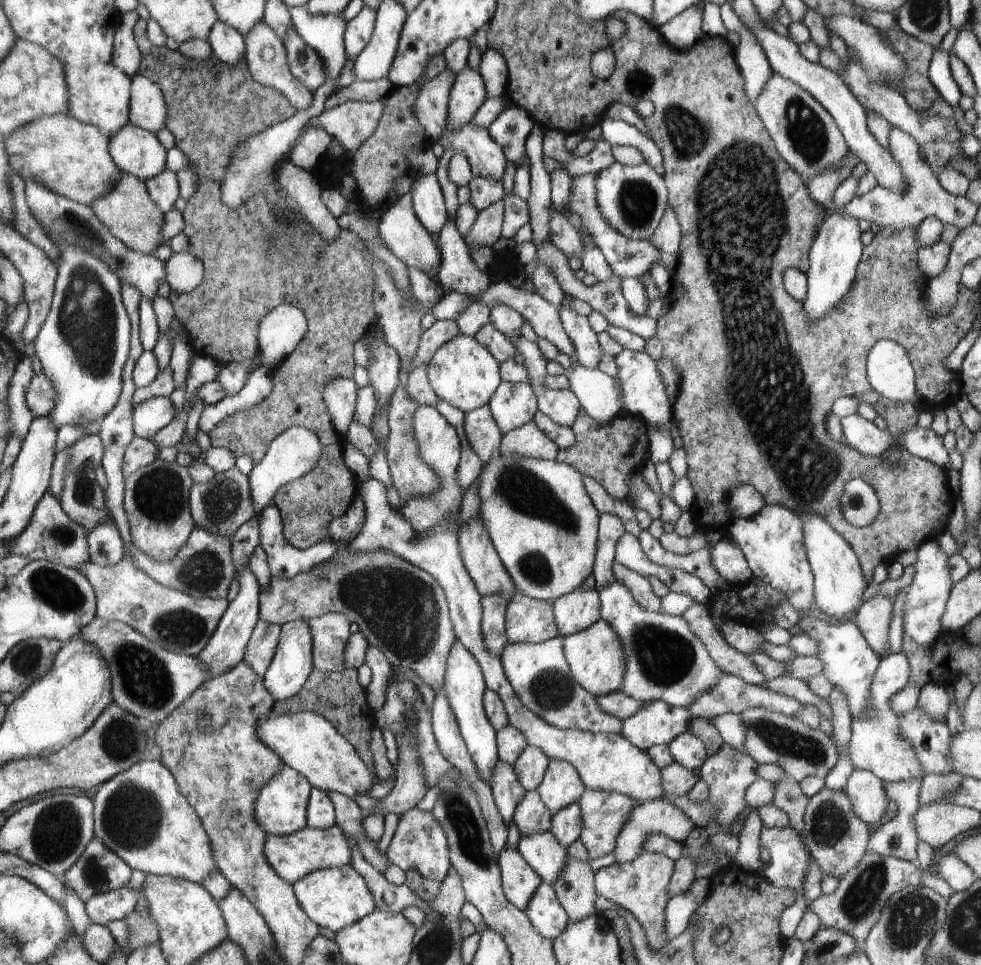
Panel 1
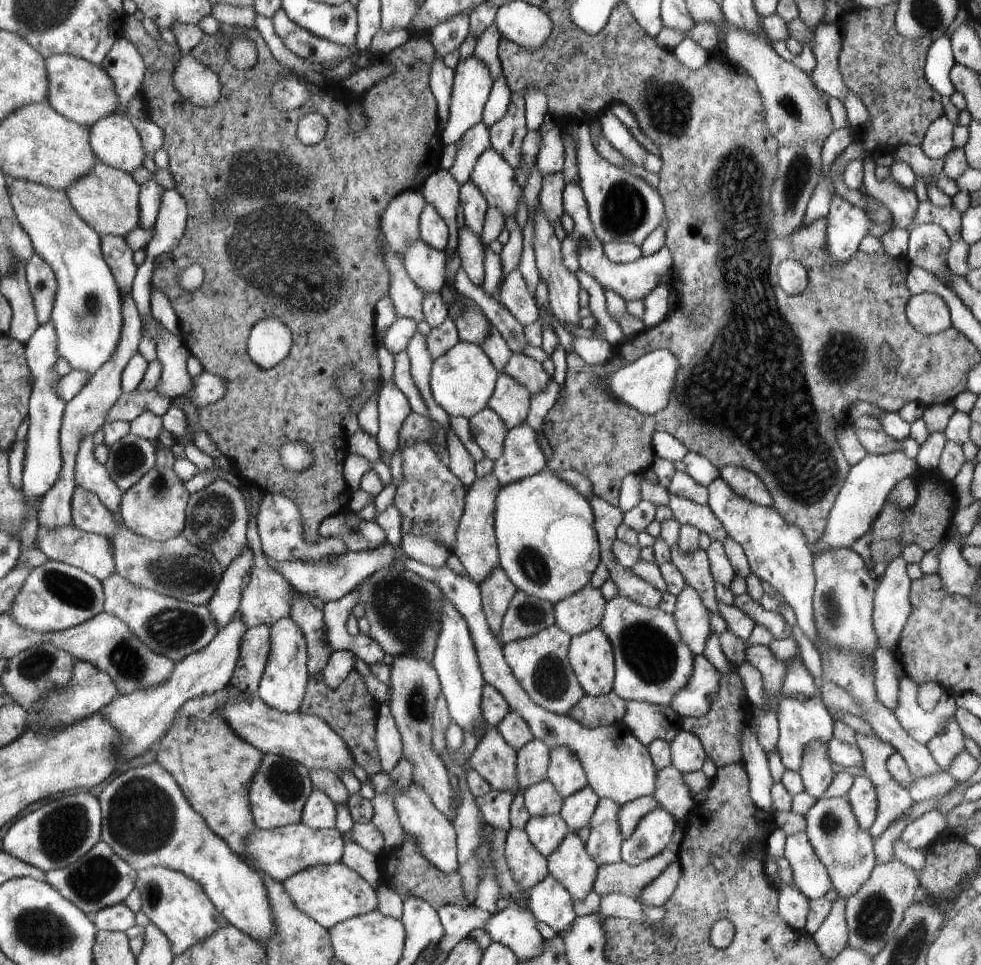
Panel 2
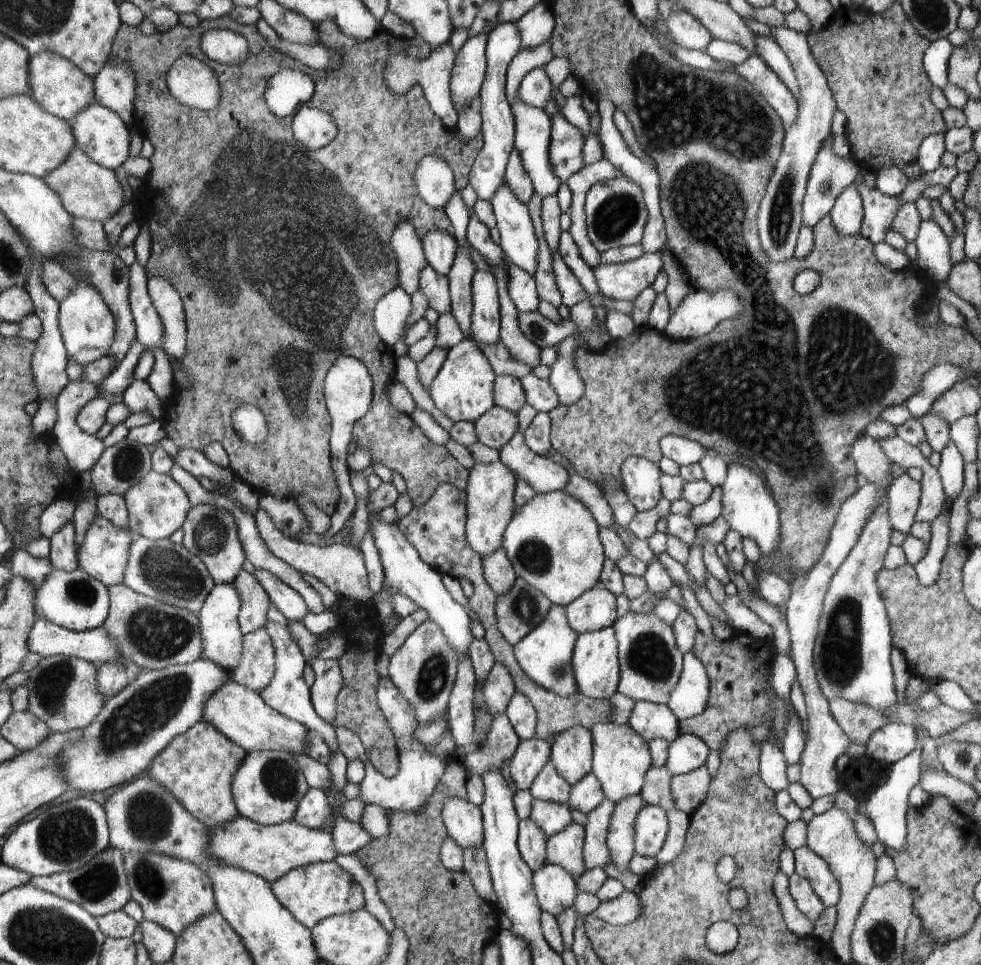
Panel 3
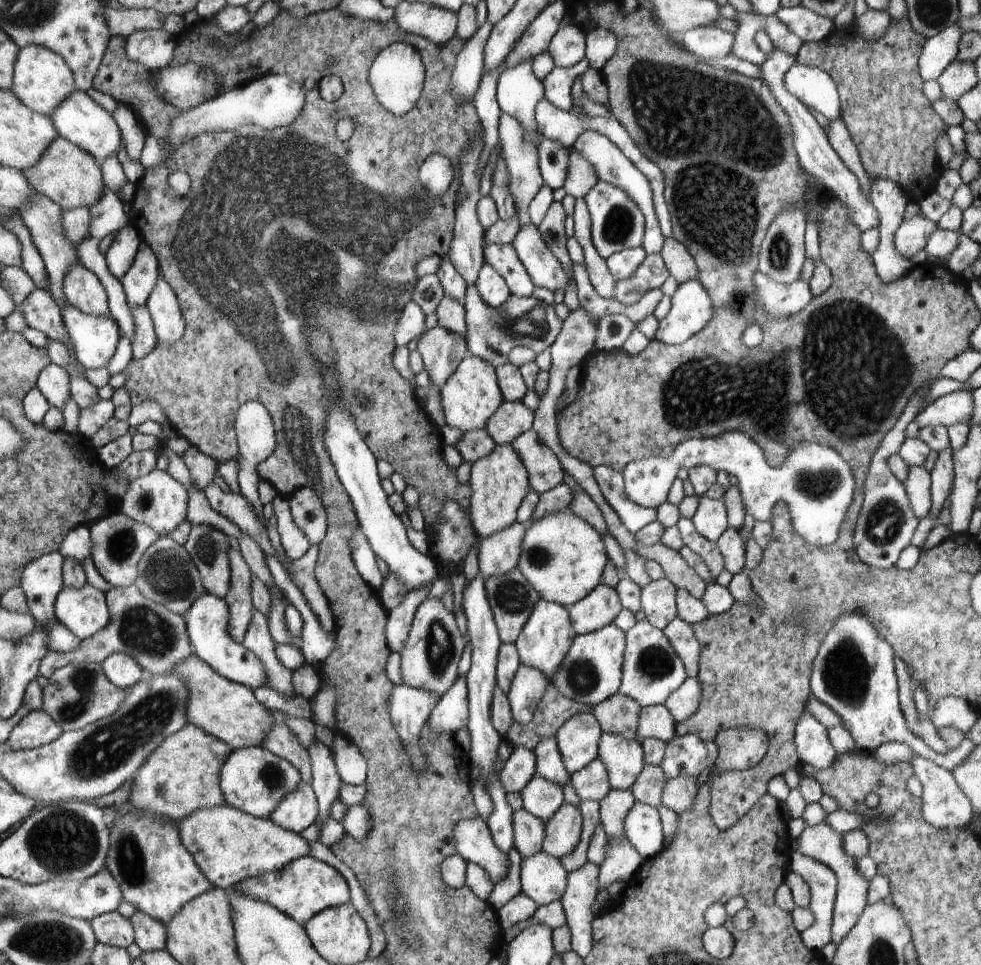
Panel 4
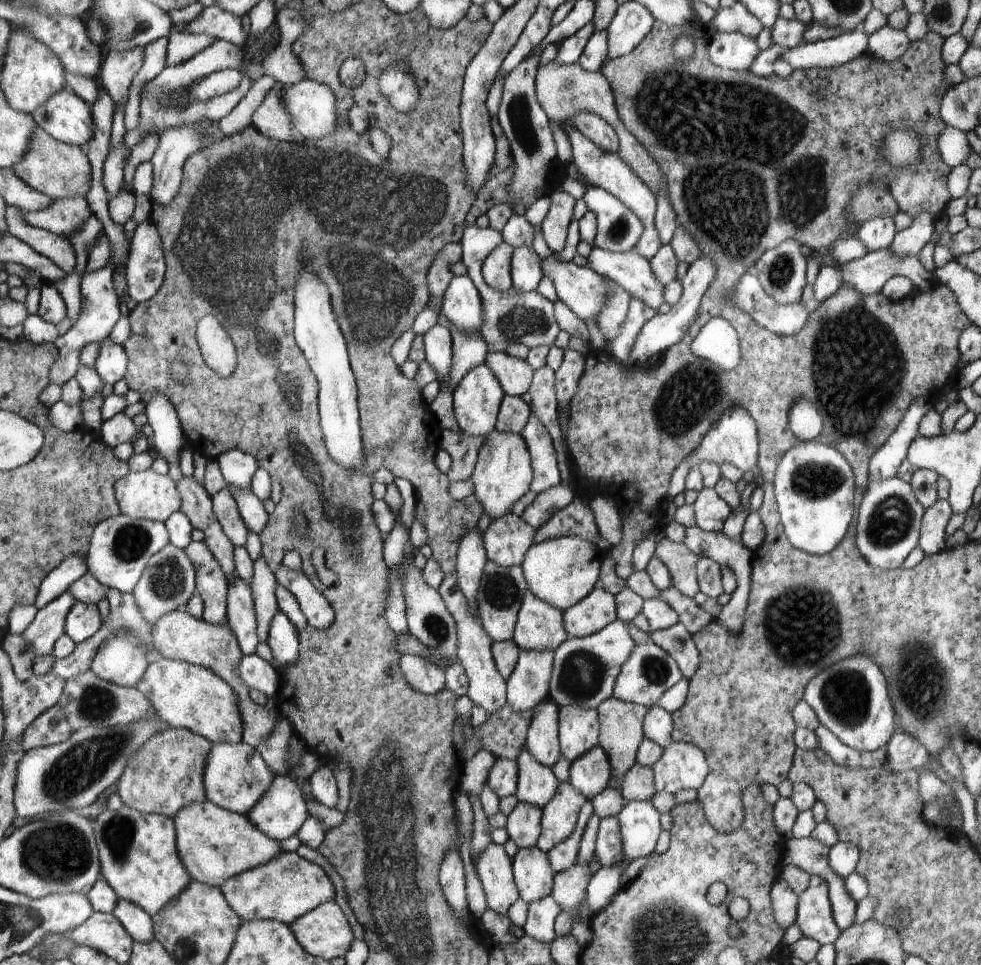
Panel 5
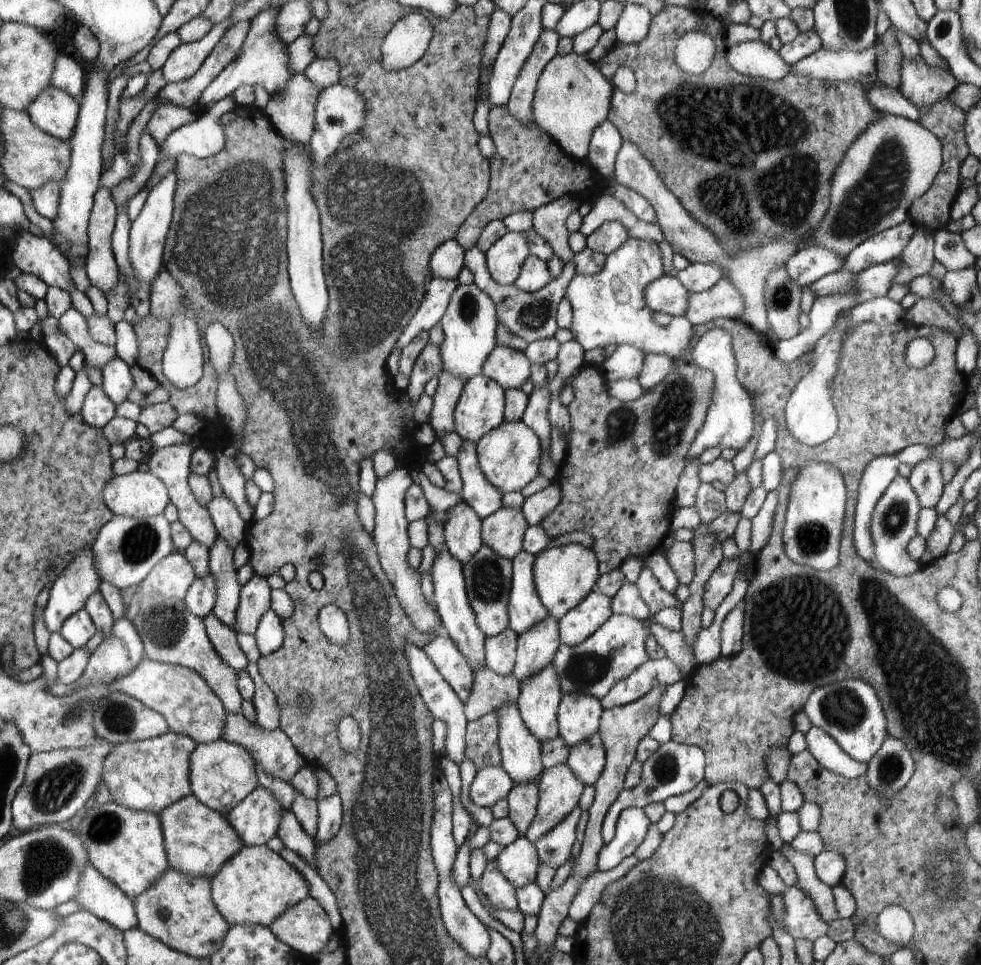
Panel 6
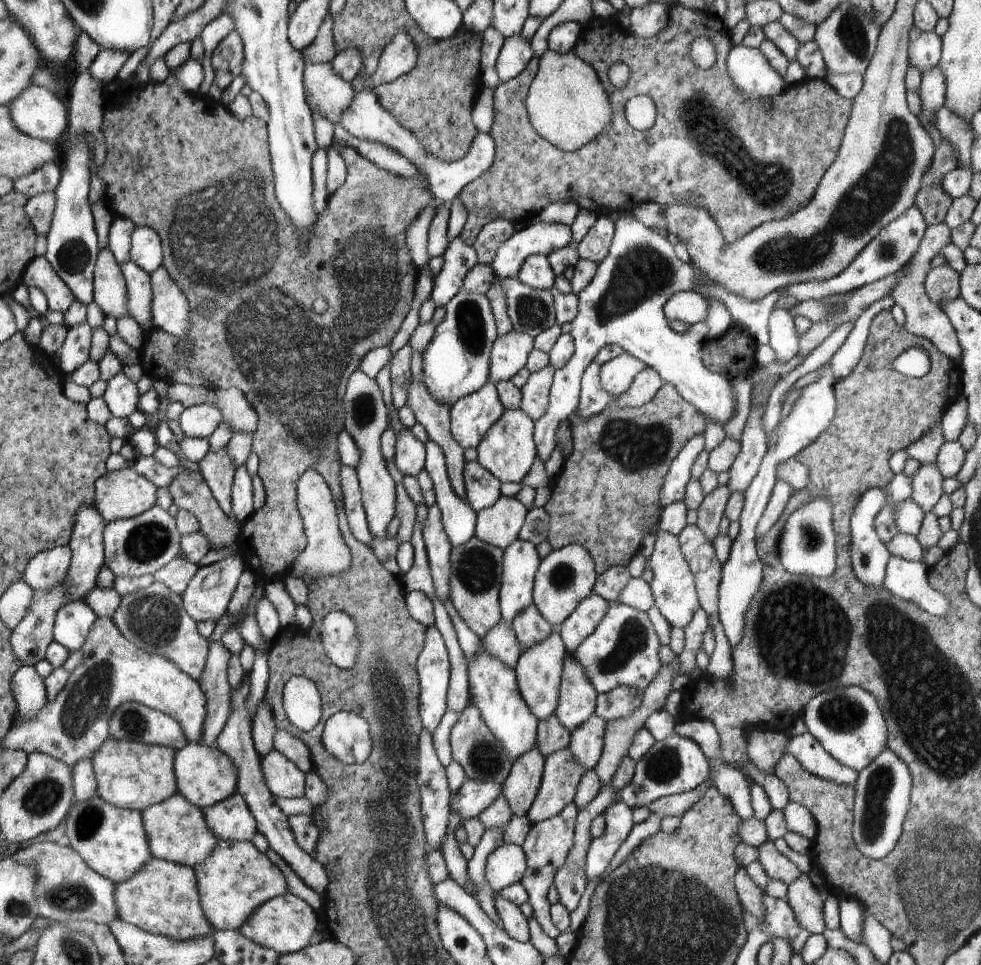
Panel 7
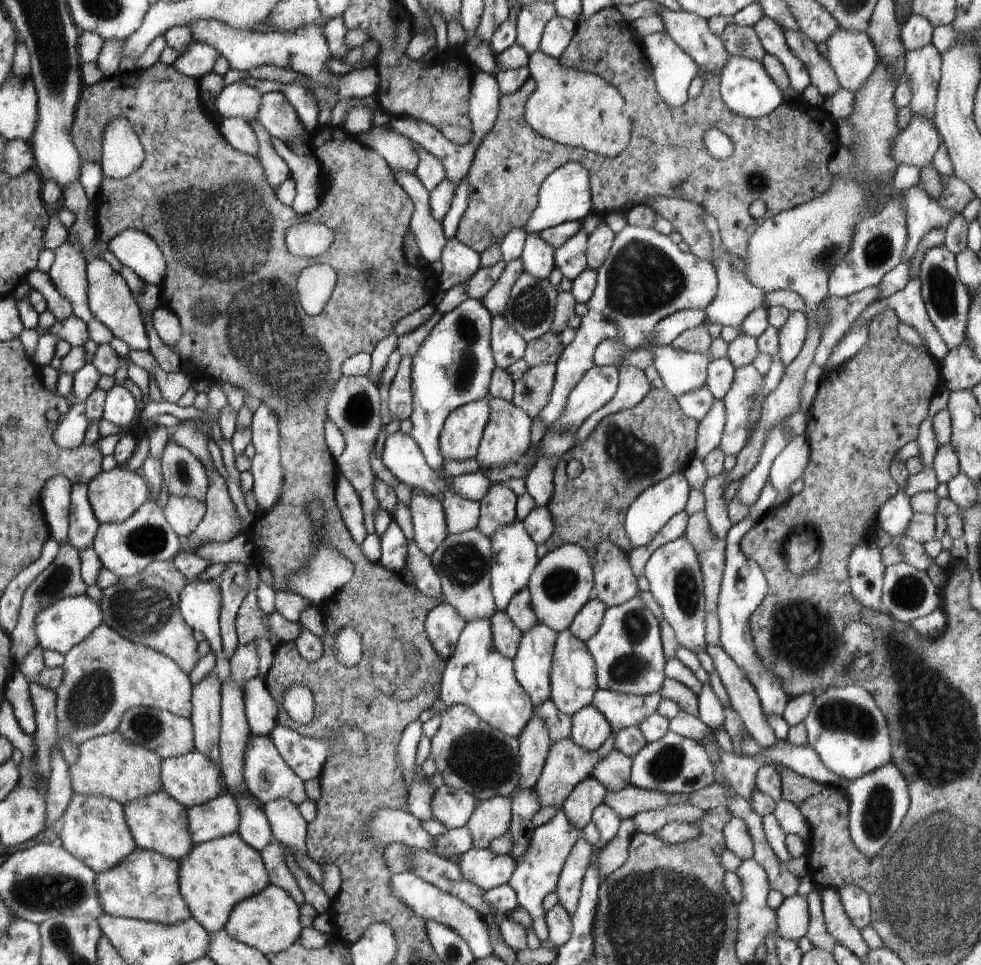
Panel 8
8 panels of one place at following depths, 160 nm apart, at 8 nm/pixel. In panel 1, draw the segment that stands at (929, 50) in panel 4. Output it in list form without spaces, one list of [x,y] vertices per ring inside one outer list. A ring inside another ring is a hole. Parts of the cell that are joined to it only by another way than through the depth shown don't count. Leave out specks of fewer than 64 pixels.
[[[935,50],[929,63],[928,77],[941,98],[950,107],[957,108],[964,95],[952,77],[948,58],[950,58],[949,52]]]

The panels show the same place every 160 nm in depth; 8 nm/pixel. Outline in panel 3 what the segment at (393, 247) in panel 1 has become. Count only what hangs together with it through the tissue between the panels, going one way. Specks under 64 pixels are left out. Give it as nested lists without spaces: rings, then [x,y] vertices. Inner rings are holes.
[[[426,265],[419,278],[419,289],[428,299],[429,306],[438,314],[451,313],[451,296],[449,293],[449,280],[438,274],[430,265]]]

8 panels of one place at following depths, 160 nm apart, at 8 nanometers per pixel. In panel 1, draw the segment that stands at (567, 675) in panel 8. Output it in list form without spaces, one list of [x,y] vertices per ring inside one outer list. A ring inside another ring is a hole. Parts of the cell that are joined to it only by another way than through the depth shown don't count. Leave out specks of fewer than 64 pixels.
[[[550,760],[536,792],[540,794],[540,800],[544,802],[544,808],[550,812],[550,816],[554,816],[577,802],[584,790],[585,786],[574,766],[570,766],[568,762]]]

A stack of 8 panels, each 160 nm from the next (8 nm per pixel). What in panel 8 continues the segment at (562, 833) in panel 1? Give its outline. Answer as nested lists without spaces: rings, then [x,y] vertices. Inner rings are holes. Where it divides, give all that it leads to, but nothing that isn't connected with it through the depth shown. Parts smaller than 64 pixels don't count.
[[[589,704],[571,716],[571,739],[580,748],[597,751],[614,730],[602,713]]]

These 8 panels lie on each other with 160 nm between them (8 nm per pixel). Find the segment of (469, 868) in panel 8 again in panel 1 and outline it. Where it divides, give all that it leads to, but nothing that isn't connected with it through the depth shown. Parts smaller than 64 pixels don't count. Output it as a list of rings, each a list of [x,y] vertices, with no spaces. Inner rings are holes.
[[[542,882],[532,896],[525,914],[534,930],[552,942],[566,930],[569,922],[568,914],[560,906],[553,886],[548,886],[546,882]]]

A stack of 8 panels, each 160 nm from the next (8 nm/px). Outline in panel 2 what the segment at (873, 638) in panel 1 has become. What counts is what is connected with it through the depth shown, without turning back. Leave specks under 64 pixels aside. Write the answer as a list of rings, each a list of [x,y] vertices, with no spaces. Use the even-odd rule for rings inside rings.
[[[900,555],[890,561],[874,594],[872,624],[878,636],[876,648],[887,648],[892,654],[910,615],[911,579],[906,566]]]

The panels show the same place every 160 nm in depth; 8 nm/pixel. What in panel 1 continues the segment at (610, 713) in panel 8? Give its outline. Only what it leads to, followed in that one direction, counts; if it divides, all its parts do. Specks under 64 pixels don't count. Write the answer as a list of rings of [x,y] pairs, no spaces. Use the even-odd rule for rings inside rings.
[[[618,578],[598,590],[598,596],[601,620],[620,634],[626,652],[626,674],[621,692],[630,698],[644,703],[660,701],[669,706],[686,707],[704,692],[714,690],[720,678],[726,676],[684,618],[640,607]]]

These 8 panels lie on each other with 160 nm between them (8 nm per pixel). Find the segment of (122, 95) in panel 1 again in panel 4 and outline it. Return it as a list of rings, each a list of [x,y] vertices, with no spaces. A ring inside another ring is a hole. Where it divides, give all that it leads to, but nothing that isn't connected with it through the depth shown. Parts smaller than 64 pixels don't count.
[[[40,45],[19,47],[14,63],[11,91],[24,106],[48,117],[64,98],[76,90],[72,71],[59,54]]]

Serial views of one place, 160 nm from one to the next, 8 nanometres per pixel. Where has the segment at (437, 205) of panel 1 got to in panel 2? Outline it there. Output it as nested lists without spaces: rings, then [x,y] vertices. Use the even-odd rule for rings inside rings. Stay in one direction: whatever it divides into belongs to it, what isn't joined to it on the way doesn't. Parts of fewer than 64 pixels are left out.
[[[424,202],[424,210],[420,214],[418,224],[420,237],[428,246],[440,252],[447,250],[447,245],[453,241],[453,236],[448,231],[444,218],[428,202]]]

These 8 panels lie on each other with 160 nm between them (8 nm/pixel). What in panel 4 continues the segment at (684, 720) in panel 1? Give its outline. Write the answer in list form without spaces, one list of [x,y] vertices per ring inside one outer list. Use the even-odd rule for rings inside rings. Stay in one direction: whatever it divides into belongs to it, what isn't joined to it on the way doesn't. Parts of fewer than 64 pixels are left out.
[[[665,705],[641,707],[638,738],[653,738],[670,742],[675,736],[675,720]]]

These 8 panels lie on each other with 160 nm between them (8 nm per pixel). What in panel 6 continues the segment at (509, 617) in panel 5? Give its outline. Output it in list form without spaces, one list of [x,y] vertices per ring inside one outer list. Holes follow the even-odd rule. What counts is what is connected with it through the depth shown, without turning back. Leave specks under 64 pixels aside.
[[[482,545],[474,558],[463,564],[462,572],[468,602],[475,619],[486,637],[493,637],[509,628],[507,613],[508,597],[511,587],[512,561],[500,556],[489,546]]]

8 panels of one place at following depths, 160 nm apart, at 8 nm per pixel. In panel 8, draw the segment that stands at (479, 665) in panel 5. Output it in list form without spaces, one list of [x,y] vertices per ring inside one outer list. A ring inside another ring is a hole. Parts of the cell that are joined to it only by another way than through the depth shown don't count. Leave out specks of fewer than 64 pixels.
[[[412,490],[408,507],[413,524],[413,541],[430,556],[448,536],[440,499]]]

